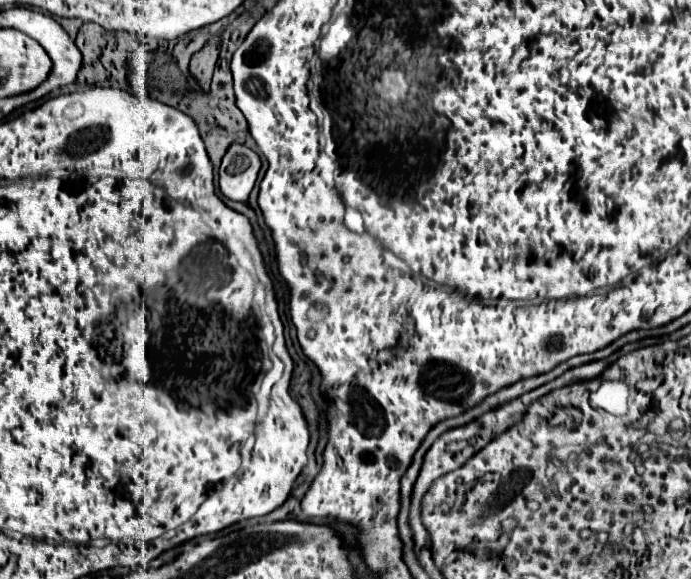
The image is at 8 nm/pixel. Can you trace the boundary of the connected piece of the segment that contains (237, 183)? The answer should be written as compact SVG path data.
M231 144L219 168L221 194L229 200L247 202L249 192L253 190L253 184L257 180L259 168L261 160L251 148L243 144Z

